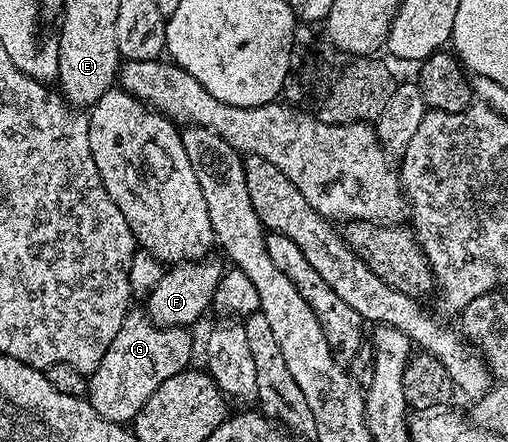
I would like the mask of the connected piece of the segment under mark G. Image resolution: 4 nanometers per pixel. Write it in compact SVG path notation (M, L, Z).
M131 310L120 325L120 333L112 337L108 353L100 357L100 365L88 377L88 398L92 409L113 423L133 424L144 409L144 401L156 393L156 389L168 377L187 370L191 366L190 354L194 351L194 339L185 327L160 327L150 320L145 310Z

